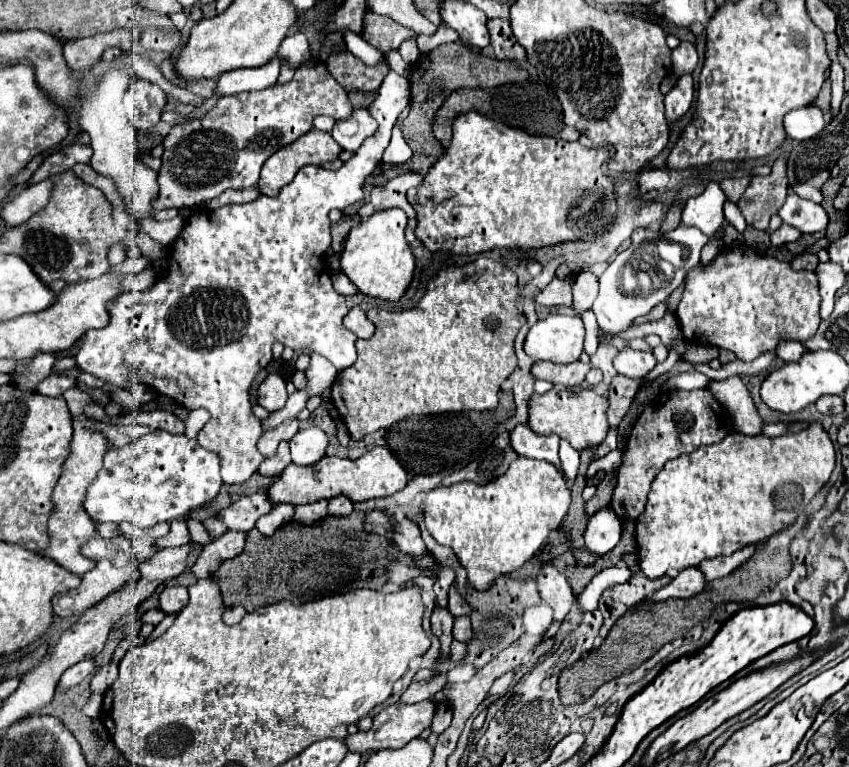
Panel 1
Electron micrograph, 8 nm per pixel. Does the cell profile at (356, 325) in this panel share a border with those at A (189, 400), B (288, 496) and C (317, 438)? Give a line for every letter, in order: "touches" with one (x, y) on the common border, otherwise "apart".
A: touches (347, 327)
B: apart
C: apart

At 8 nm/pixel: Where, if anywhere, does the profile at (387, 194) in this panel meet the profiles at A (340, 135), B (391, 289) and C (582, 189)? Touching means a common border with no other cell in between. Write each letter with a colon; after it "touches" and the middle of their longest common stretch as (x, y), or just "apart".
A: apart
B: touches (385, 210)
C: touches (414, 208)

